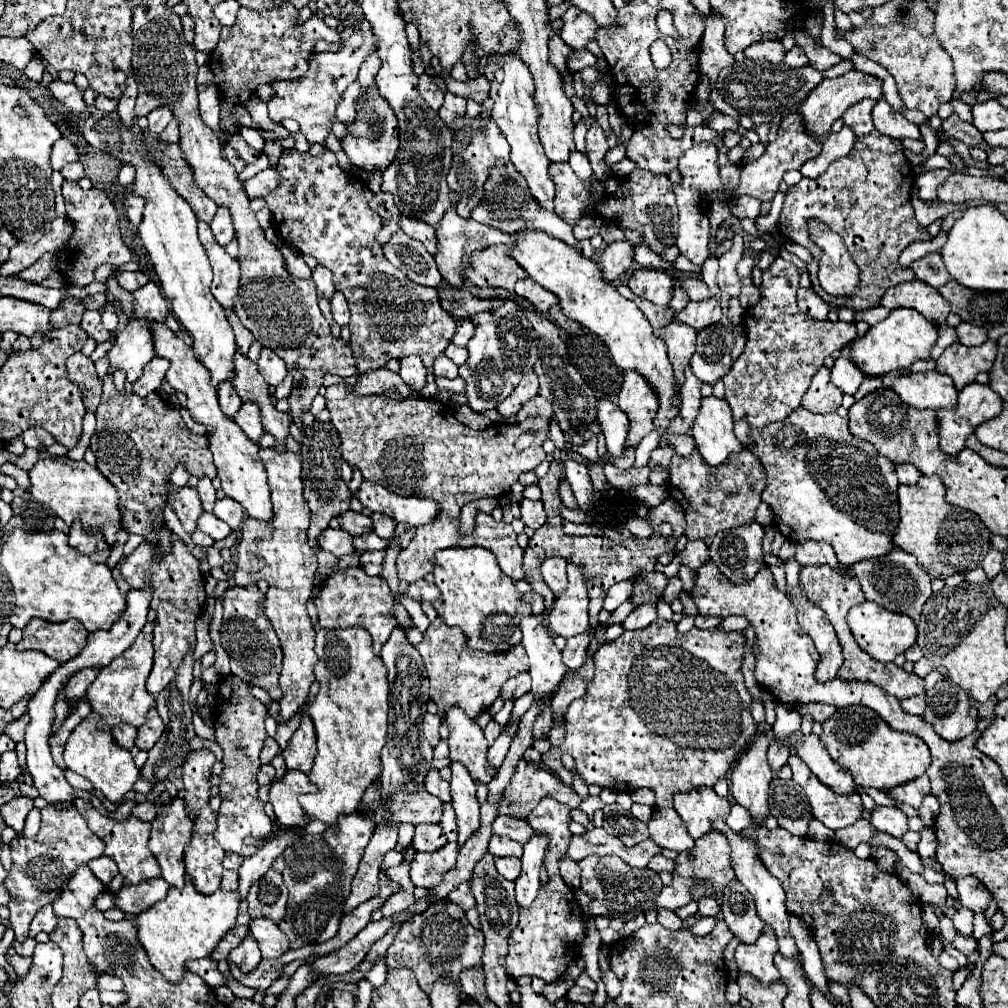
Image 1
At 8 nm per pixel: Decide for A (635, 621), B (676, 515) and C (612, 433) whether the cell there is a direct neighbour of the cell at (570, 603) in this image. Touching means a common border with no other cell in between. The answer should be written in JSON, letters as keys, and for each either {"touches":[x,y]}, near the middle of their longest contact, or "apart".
{"A":"apart","B":{"touches":[586,589]},"C":"apart"}

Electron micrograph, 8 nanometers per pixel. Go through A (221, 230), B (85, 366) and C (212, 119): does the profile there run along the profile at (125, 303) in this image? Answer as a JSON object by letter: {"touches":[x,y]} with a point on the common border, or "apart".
{"A":"apart","B":"apart","C":"apart"}

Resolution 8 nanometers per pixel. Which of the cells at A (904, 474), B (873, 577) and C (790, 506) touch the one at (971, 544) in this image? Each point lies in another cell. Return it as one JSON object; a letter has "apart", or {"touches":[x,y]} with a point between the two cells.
{"A":{"touches":[911,484]},"B":{"touches":[916,561]},"C":{"touches":[899,516]}}

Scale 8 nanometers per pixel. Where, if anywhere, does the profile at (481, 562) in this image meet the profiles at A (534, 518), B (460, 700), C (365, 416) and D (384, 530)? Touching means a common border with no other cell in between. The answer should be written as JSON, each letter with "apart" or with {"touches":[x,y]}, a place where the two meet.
{"A":"apart","B":{"touches":[469,645]},"C":{"touches":[471,547]},"D":"apart"}

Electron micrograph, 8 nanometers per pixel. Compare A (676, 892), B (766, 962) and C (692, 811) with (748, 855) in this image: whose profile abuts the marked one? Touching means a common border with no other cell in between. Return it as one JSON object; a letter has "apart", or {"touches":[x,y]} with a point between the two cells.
{"A":{"touches":[730,852]},"B":{"touches":[775,936]},"C":{"touches":[717,823]}}

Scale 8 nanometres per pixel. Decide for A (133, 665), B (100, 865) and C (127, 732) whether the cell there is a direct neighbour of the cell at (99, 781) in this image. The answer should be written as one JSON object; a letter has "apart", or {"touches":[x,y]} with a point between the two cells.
{"A":{"touches":[101,724]},"B":"apart","C":{"touches":[116,744]}}

